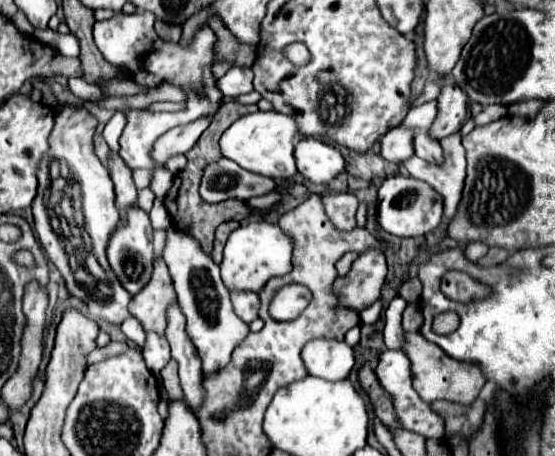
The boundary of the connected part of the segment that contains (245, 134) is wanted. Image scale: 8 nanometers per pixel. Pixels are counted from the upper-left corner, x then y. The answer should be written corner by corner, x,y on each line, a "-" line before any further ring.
271,110
271,112
245,114
221,136
221,152
225,158
237,162
245,170
285,182
297,174
297,166
293,158
295,132
297,126
291,120
291,116
283,116
281,112

